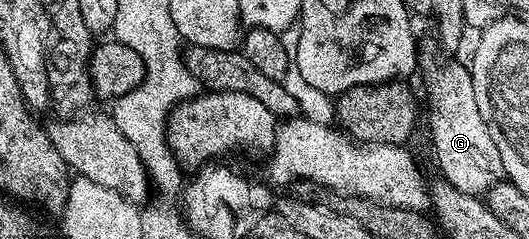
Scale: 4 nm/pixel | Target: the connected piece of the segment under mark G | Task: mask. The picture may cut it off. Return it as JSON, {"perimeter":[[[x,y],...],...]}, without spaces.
{"perimeter":[[[434,37],[422,39],[417,54],[417,66],[423,69],[427,81],[427,110],[431,113],[431,146],[435,149],[435,162],[442,179],[466,194],[486,195],[505,175],[501,164],[501,152],[489,133],[489,124],[477,108],[477,92],[473,92],[473,76],[466,65],[454,62],[441,49]]]}

